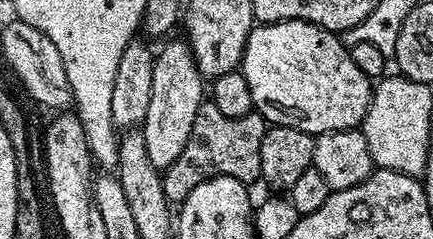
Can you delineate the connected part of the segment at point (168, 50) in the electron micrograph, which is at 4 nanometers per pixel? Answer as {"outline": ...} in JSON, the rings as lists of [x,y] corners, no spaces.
{"outline":[[[167,41],[161,51],[154,56],[152,68],[152,100],[148,104],[148,116],[140,129],[144,136],[144,144],[148,148],[148,160],[160,172],[184,152],[184,144],[188,144],[188,136],[192,132],[192,123],[196,121],[196,112],[204,101],[204,79],[194,63],[194,57],[185,41]]]}

